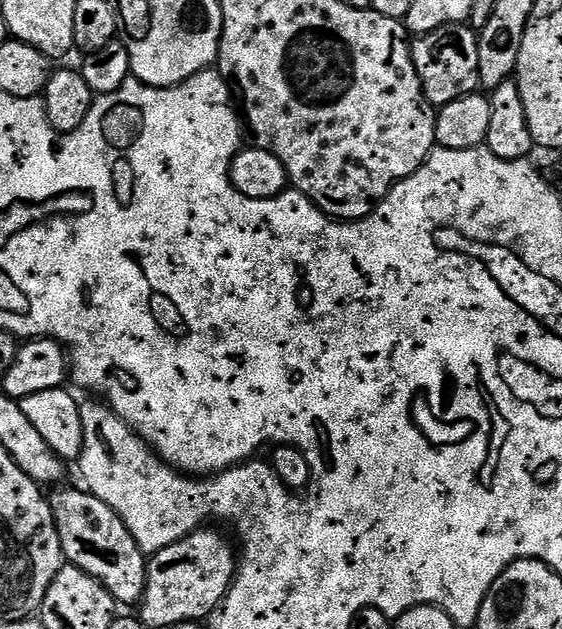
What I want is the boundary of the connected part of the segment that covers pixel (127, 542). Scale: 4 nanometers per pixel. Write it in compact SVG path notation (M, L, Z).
M63 488L50 493L51 509L61 538L63 559L68 565L85 570L114 598L116 605L138 605L143 599L147 585L148 557L137 546L131 531L121 522L121 518L101 498L79 488Z

